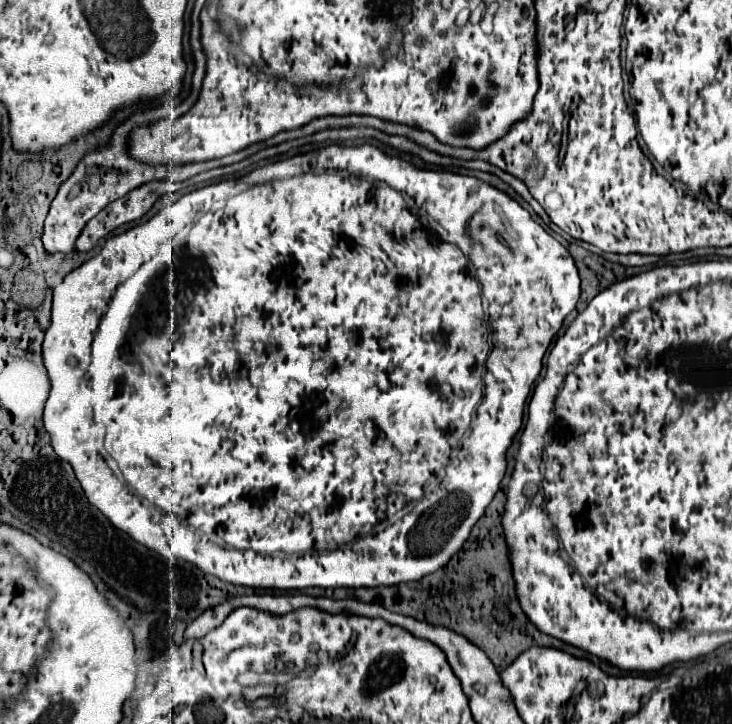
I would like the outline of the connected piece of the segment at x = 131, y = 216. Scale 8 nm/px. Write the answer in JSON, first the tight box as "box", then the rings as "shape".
{"box":[75,181,183,251],"shape":[[[151,181],[143,187],[137,187],[135,191],[107,205],[107,209],[103,209],[97,217],[93,217],[87,223],[87,229],[83,229],[83,233],[79,235],[75,249],[89,251],[91,247],[97,245],[101,237],[109,235],[113,229],[141,219],[161,195],[179,189],[183,189],[183,183],[171,183],[171,181]]]}

